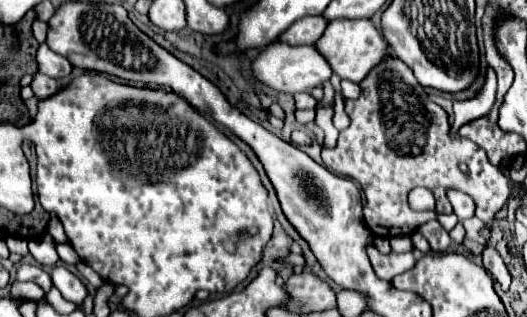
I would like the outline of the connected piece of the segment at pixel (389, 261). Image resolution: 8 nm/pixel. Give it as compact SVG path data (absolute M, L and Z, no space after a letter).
M372 245L368 246L366 251L377 277L383 281L391 281L395 275L399 275L415 265L413 253L383 254Z

